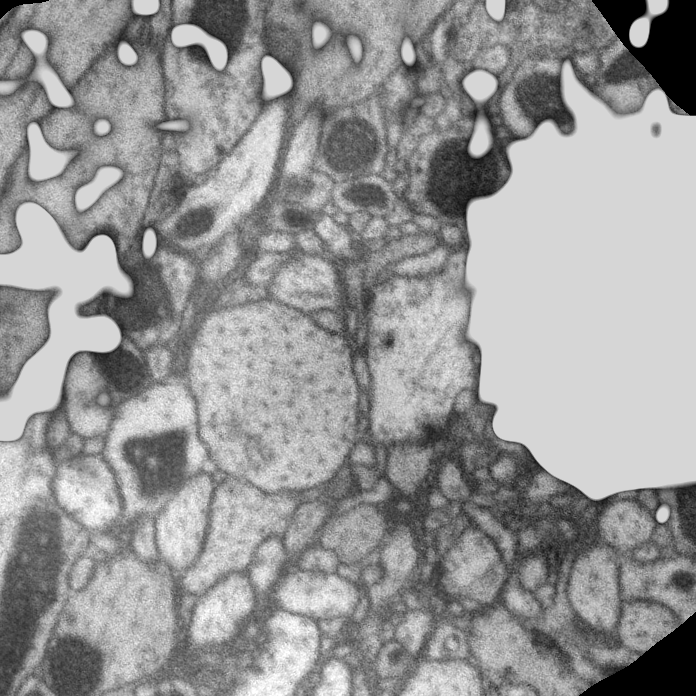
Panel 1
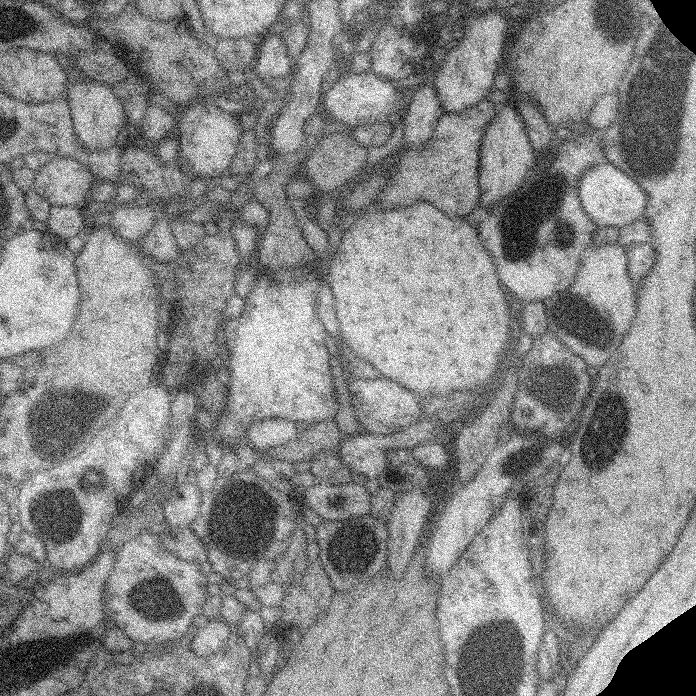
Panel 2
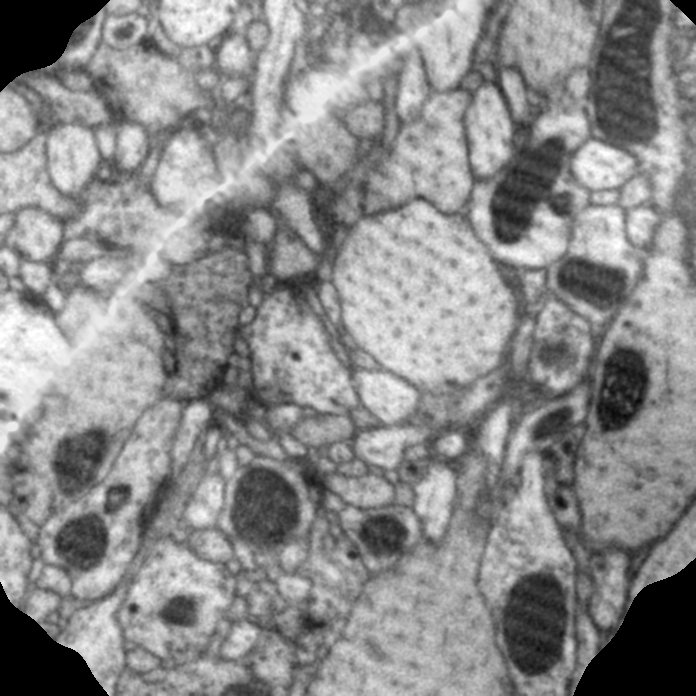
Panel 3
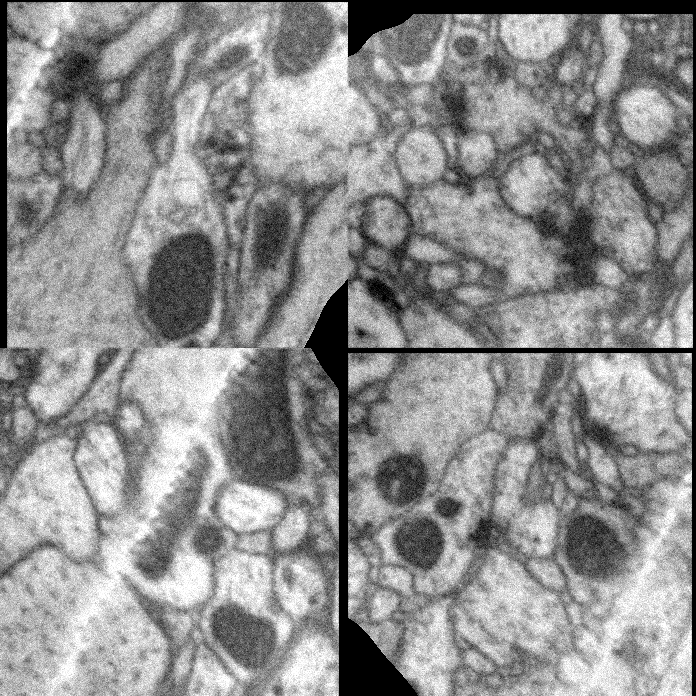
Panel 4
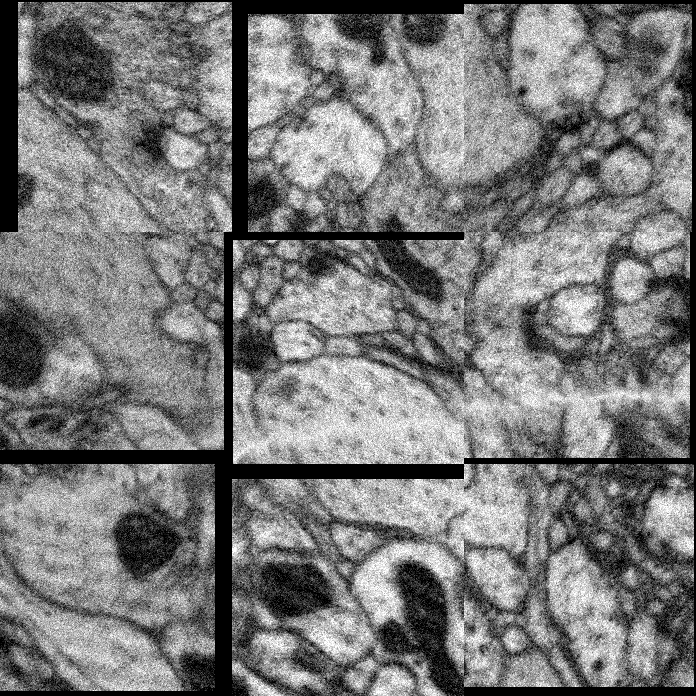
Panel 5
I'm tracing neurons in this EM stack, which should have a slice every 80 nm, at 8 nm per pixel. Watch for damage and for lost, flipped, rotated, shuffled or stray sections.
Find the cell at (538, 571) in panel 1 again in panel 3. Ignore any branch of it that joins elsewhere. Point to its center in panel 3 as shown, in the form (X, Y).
(133, 147)

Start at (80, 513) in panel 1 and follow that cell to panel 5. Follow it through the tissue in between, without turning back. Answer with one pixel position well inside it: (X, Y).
(395, 693)

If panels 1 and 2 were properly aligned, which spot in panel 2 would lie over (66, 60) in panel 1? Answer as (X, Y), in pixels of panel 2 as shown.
(640, 626)

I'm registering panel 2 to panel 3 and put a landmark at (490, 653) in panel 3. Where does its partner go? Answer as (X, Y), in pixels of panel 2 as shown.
(440, 688)

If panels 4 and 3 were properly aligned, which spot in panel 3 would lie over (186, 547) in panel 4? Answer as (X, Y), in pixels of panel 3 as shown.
(546, 204)

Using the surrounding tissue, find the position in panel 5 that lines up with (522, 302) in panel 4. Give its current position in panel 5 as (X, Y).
(478, 258)

